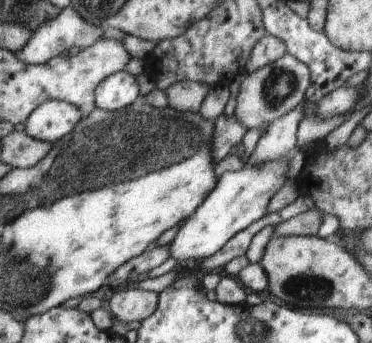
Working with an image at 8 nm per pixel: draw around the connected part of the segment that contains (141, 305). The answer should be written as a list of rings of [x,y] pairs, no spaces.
[[[130,287],[115,292],[105,306],[119,323],[141,322],[155,312],[158,301],[158,292]]]

